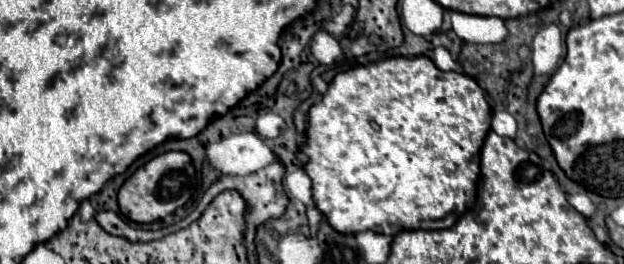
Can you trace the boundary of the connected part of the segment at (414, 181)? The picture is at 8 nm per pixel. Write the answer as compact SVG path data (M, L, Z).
M417 56L417 58L387 58L367 66L359 66L347 72L341 72L333 78L327 92L323 94L321 102L313 104L309 110L309 128L305 132L305 144L301 152L307 156L305 172L313 182L313 202L317 210L325 216L329 226L339 234L357 234L357 232L377 232L383 236L395 236L403 230L443 230L453 226L455 216L469 210L475 200L477 192L477 178L479 178L479 152L483 140L491 128L491 106L485 100L485 92L475 80L469 80L461 72L443 72L439 70L431 58Z

